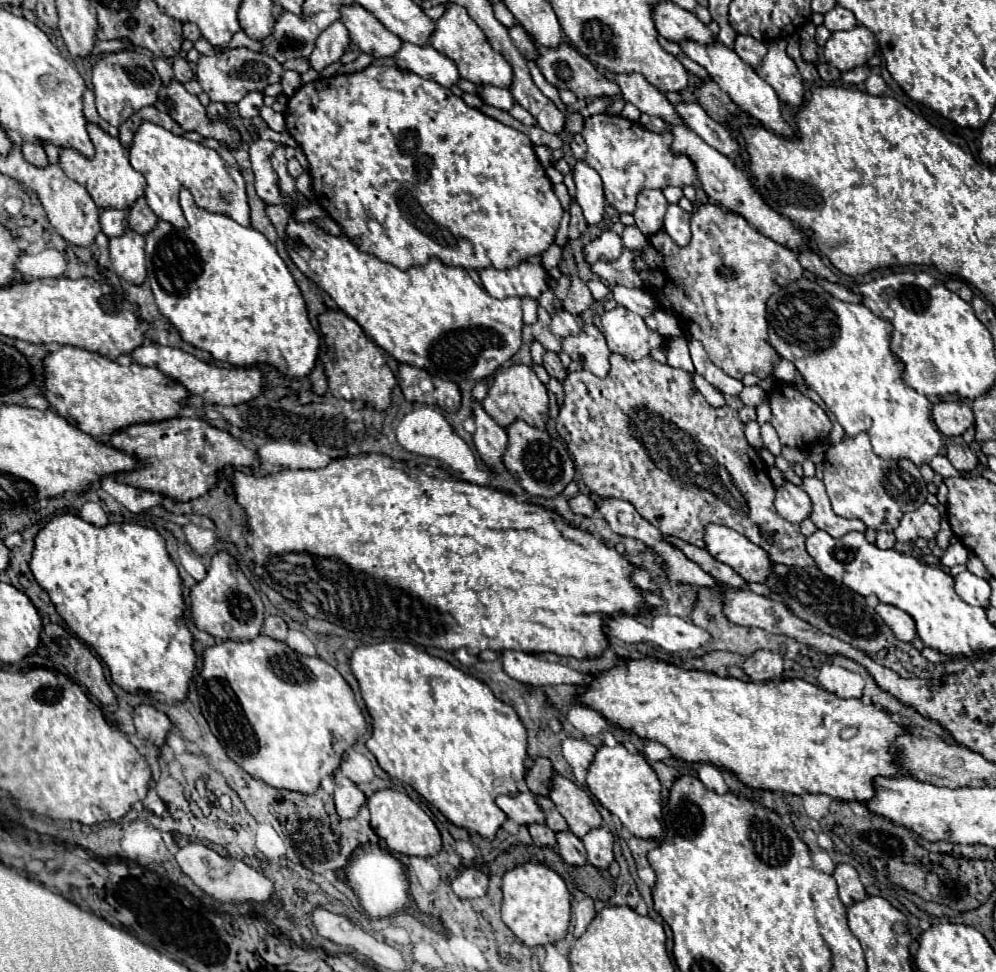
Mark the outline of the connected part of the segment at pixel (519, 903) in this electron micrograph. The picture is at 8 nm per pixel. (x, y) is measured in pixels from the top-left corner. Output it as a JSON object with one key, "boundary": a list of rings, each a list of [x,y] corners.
{"boundary":[[[523,863],[515,869],[509,869],[503,875],[503,905],[501,919],[503,923],[521,939],[525,945],[547,945],[557,943],[565,937],[569,927],[571,913],[571,893],[565,881],[543,863]]]}

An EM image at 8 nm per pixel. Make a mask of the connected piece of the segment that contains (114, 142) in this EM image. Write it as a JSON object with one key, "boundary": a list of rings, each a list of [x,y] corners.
{"boundary":[[[87,123],[87,133],[93,139],[95,157],[87,159],[85,155],[79,155],[79,151],[71,147],[61,147],[59,149],[59,167],[65,171],[67,177],[81,183],[99,207],[115,207],[115,209],[131,207],[133,201],[143,195],[145,183],[143,183],[143,175],[139,175],[131,167],[129,151],[119,143],[117,137],[111,137],[107,131],[103,131],[95,123]]]}

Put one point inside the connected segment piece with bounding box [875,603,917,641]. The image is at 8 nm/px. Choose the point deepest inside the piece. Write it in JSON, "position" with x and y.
{"position":[901,624]}

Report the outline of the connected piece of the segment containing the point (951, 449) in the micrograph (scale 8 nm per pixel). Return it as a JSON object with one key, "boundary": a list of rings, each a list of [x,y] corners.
{"boundary":[[[951,443],[947,445],[947,459],[959,471],[973,471],[977,467],[977,457],[969,451],[969,447]]]}

